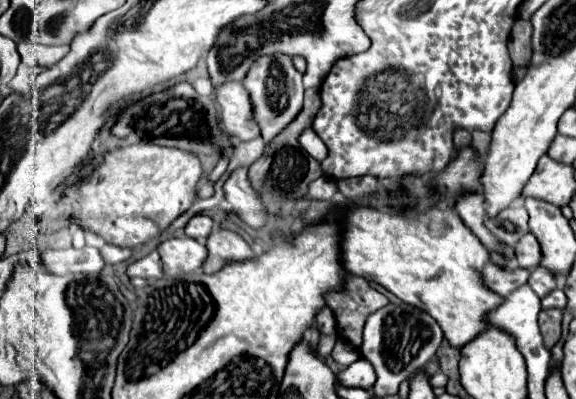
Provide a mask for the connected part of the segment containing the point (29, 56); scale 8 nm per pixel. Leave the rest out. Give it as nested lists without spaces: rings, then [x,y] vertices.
[[[21,42],[17,50],[21,54],[21,62],[25,62],[27,66],[39,66],[39,68],[53,66],[69,52],[67,46],[41,46],[41,44],[29,44],[29,42]]]

